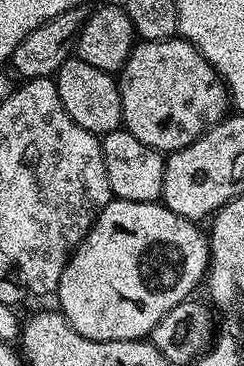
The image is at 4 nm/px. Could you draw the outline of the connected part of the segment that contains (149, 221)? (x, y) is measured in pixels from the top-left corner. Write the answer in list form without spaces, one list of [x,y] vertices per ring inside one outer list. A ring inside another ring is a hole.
[[[113,198],[103,208],[103,212],[99,212],[99,216],[93,221],[93,226],[87,232],[87,236],[78,244],[73,255],[67,260],[67,268],[63,268],[63,276],[59,280],[55,295],[55,301],[58,302],[56,305],[59,307],[60,313],[64,314],[65,319],[71,324],[71,328],[75,328],[75,332],[79,332],[79,336],[87,336],[87,340],[106,342],[107,340],[148,339],[149,333],[155,328],[155,324],[159,324],[159,320],[163,320],[163,316],[167,316],[167,312],[171,312],[171,308],[175,308],[175,304],[186,301],[192,295],[189,293],[200,282],[202,285],[206,281],[209,273],[209,240],[206,231],[200,230],[201,228],[198,223],[192,222],[190,218],[184,218],[175,212],[171,212],[160,201],[136,202],[135,200]]]

